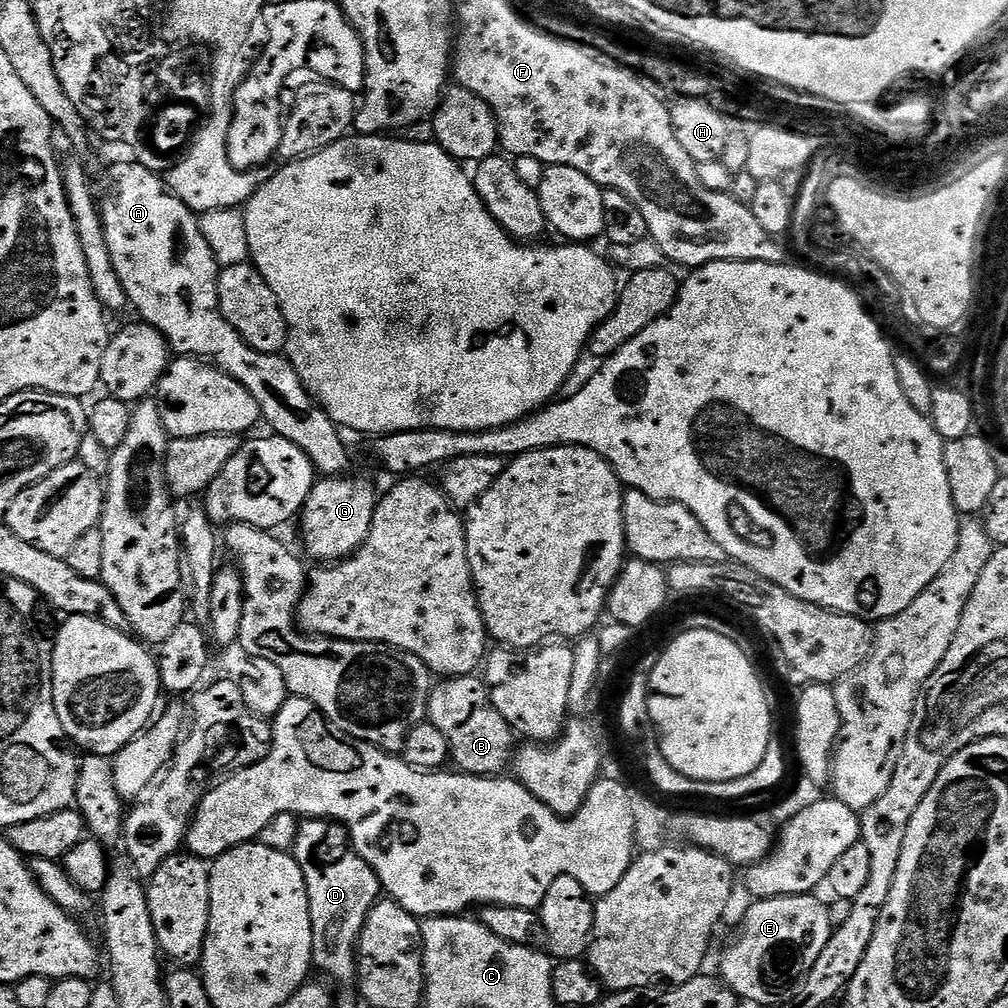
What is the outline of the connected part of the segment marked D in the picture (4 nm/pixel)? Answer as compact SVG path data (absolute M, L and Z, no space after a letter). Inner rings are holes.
M301 819L294 855L306 878L315 971L325 972L329 981L353 983L358 976L360 935L370 910L382 896L378 874L357 854L347 828L335 820Z

